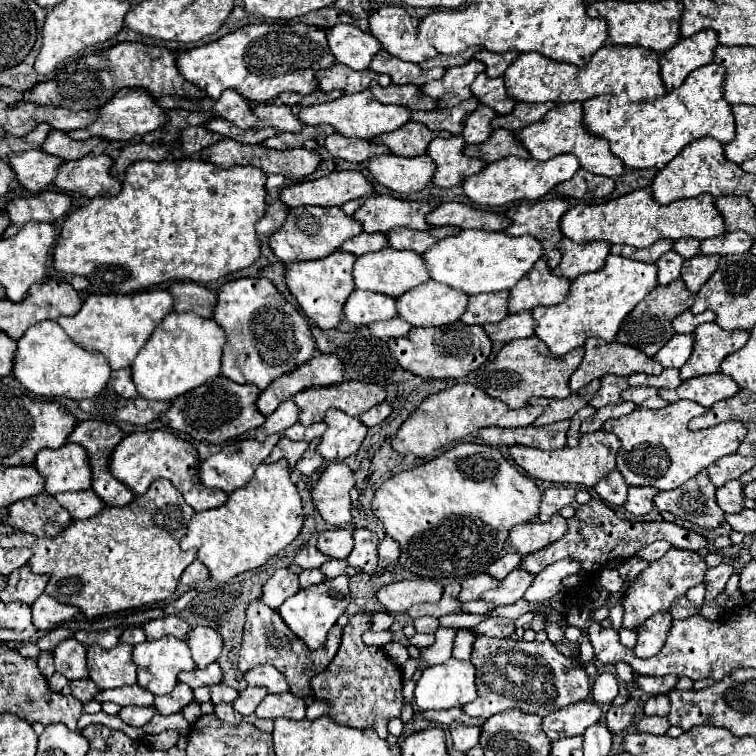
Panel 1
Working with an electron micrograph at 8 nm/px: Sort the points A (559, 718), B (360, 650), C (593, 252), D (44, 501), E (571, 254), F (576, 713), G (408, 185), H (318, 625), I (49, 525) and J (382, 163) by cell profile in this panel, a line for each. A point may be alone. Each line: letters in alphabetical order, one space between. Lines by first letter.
A F
B
C E
D I
G J
H

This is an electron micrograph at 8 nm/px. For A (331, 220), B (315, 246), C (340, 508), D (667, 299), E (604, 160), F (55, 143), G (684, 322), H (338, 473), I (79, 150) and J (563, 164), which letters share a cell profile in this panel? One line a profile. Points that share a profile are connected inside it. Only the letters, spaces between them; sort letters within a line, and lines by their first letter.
A B
C H
D
E
F I
G
J

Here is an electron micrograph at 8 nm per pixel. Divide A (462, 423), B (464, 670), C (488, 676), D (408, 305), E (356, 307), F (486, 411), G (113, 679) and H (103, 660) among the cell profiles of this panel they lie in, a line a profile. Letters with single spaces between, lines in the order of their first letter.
A F
B
C
D
E
G H

